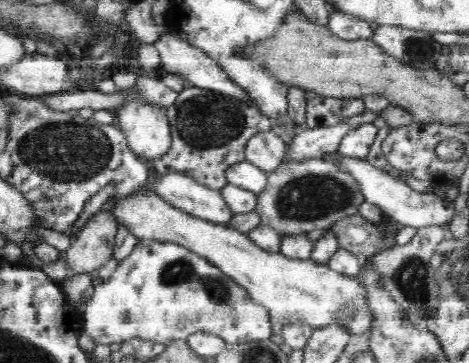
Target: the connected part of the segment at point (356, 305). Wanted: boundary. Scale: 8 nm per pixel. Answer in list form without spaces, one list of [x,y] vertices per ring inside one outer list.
[[[150,168],[146,191],[138,197],[122,199],[116,194],[111,215],[139,241],[152,240],[184,244],[190,251],[213,263],[239,286],[244,287],[251,299],[269,312],[271,329],[281,335],[285,325],[306,323],[315,330],[322,327],[342,326],[350,335],[366,335],[373,331],[375,317],[369,305],[369,289],[356,275],[342,275],[328,264],[312,259],[290,259],[281,253],[264,251],[247,234],[210,220],[200,219],[162,201],[154,193],[153,179],[157,174]]]

